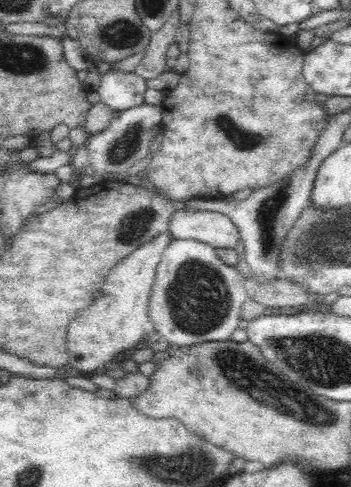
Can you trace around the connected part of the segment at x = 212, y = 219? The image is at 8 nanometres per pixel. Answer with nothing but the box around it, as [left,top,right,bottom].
[169,210,241,266]

